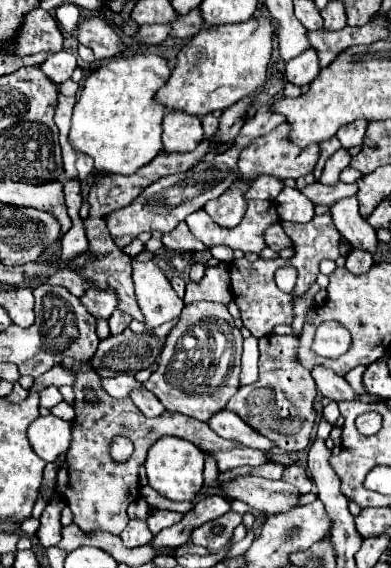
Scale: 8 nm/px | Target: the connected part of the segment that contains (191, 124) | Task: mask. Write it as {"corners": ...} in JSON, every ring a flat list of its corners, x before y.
{"corners":[[169,111,163,117,163,151,195,151,203,137,199,117,179,111]]}

